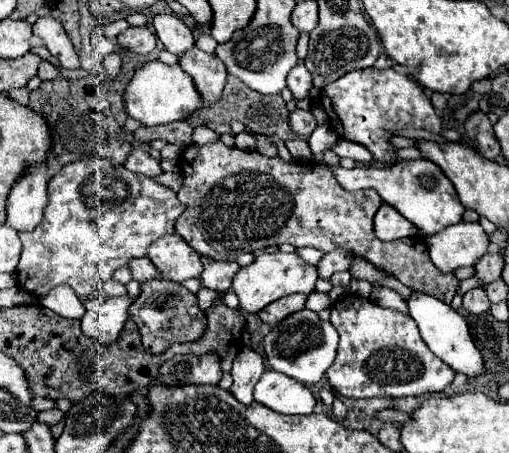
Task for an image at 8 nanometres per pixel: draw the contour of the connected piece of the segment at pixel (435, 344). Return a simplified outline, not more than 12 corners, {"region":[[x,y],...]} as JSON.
{"region":[[406,300],[424,342],[454,372],[482,376],[466,320],[446,302]]}

